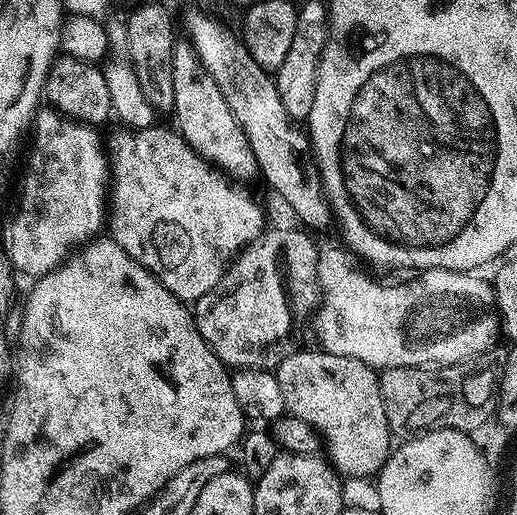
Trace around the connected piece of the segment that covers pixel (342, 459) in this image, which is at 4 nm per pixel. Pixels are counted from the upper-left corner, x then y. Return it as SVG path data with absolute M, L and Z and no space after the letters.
M313 349L288 355L276 368L289 417L304 420L304 424L314 429L330 466L343 479L377 475L392 453L392 435L380 396L378 374L373 366L360 360Z

